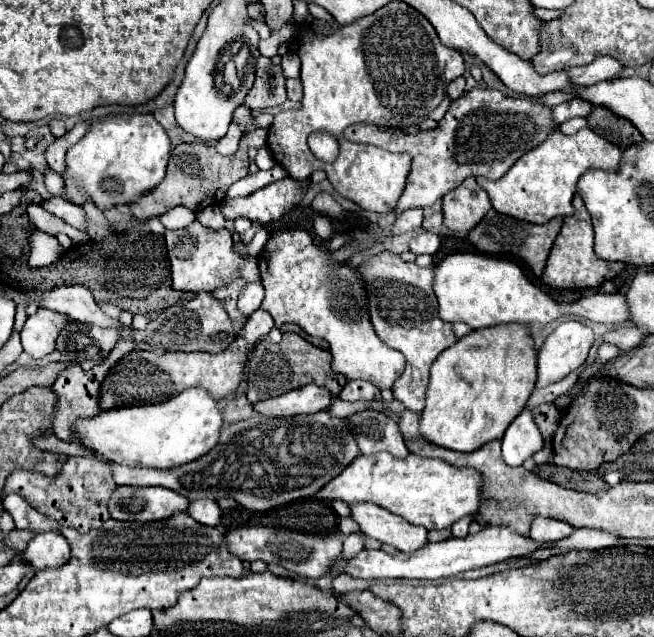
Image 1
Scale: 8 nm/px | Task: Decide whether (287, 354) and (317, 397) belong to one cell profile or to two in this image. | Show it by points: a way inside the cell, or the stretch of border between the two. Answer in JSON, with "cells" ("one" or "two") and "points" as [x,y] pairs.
{"cells":"two","points":[[253,405],[262,400],[282,396],[286,392],[291,392],[308,384],[317,384],[322,388],[326,388],[334,398]]}

